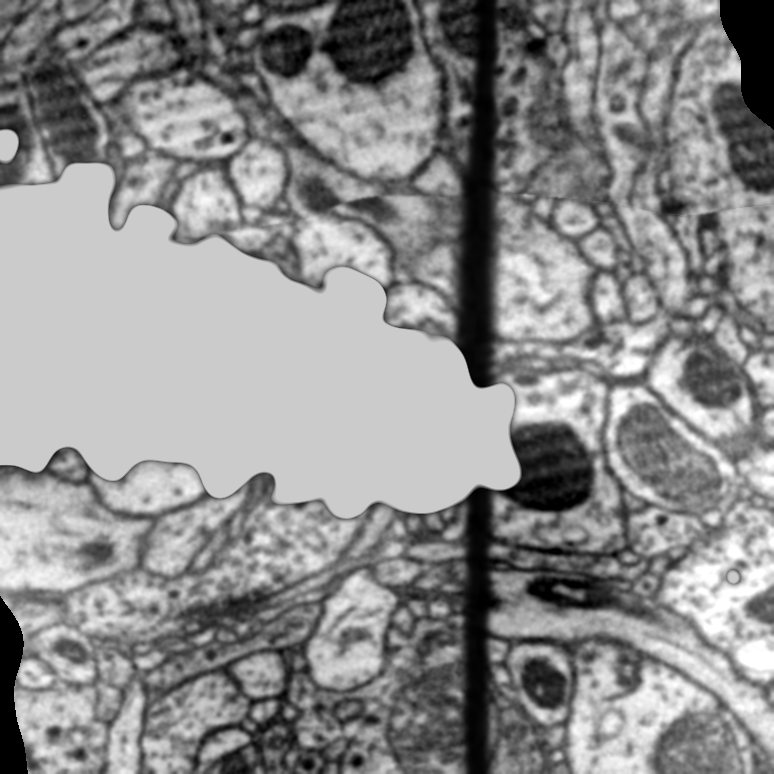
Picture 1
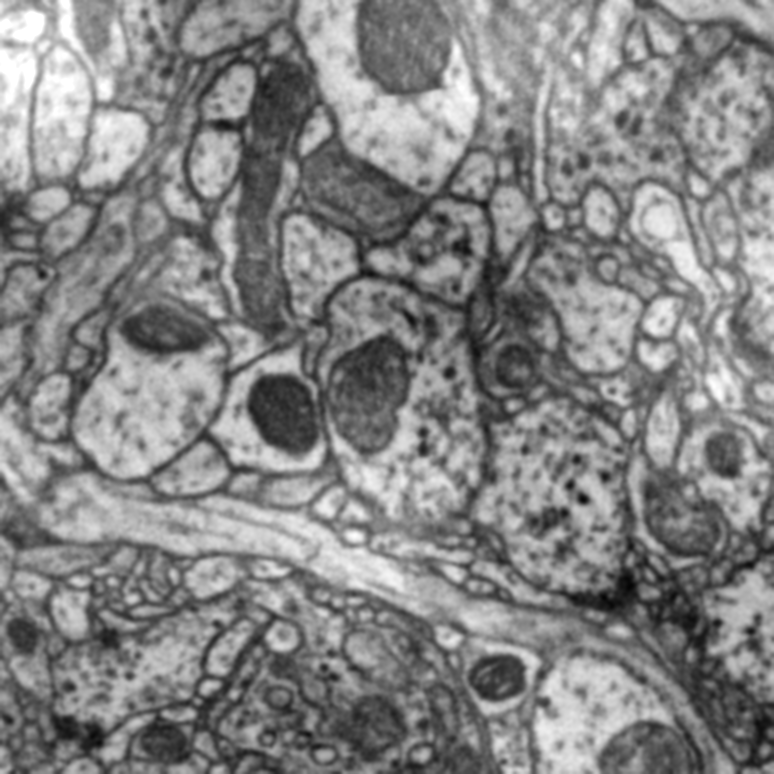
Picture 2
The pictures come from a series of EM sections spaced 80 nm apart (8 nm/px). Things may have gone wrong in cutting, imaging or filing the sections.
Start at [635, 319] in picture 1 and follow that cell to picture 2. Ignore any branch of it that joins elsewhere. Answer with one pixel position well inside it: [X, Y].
[663, 313]

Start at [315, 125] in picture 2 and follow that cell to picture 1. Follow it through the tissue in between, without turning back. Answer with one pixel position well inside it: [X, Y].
[259, 173]

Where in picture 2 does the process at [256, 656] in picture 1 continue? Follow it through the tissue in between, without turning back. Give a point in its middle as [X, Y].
[222, 661]

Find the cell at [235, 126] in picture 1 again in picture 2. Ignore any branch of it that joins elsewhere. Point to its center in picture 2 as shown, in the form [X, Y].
[233, 97]

